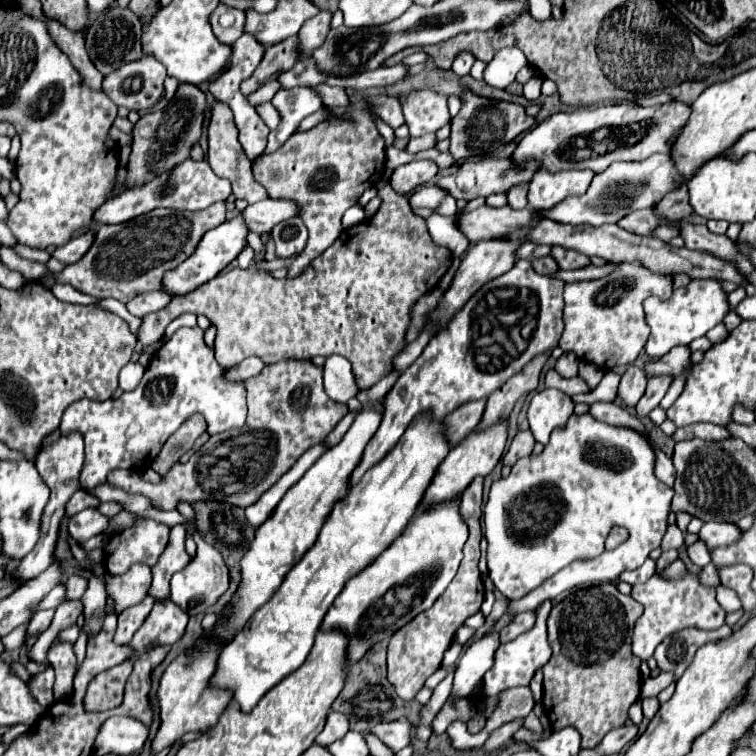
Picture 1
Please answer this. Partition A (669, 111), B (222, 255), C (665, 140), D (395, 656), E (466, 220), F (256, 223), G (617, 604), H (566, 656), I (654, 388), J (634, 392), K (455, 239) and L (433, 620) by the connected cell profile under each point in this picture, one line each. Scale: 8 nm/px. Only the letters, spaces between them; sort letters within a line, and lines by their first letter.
A C
B
D L
E
F
G H
I
J
K

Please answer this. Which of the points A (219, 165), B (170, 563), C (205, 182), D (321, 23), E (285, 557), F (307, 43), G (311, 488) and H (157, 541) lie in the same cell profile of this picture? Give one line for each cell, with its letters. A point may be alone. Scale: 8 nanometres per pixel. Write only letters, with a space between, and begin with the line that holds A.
A
B
C
D F
E G
H

